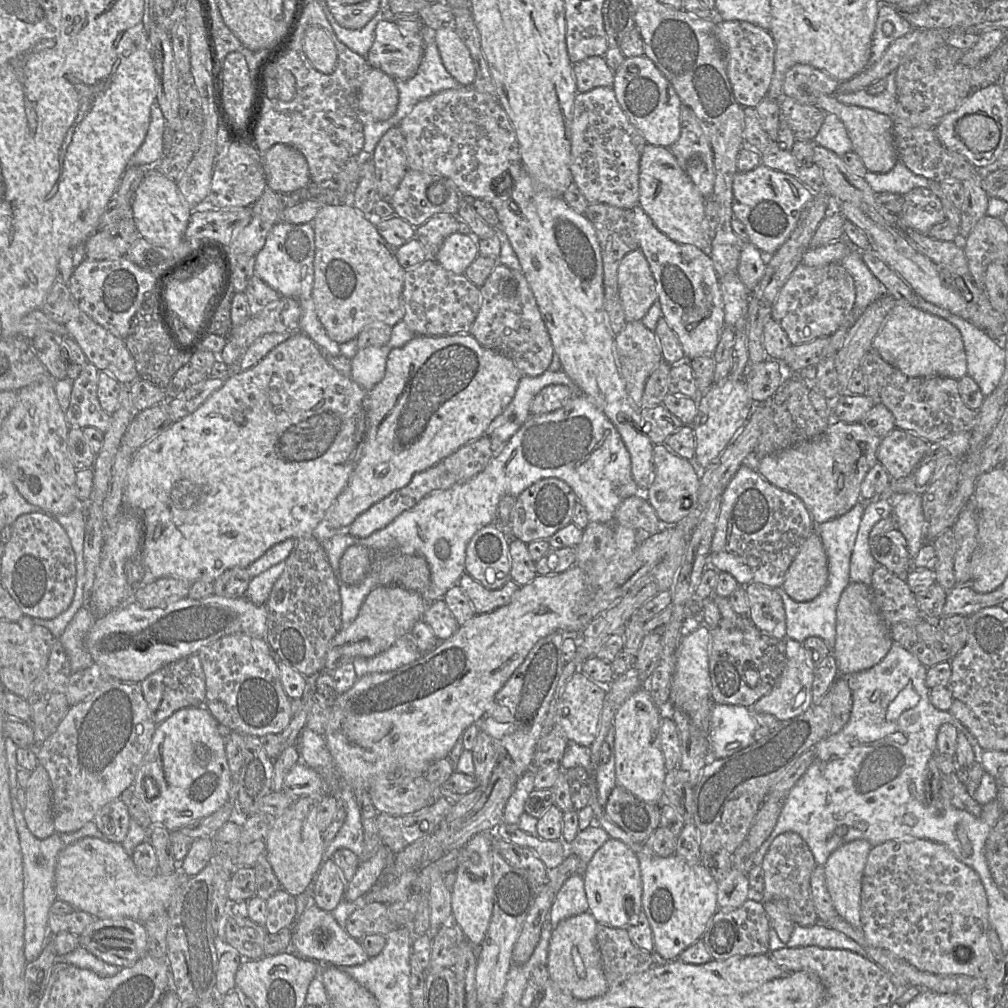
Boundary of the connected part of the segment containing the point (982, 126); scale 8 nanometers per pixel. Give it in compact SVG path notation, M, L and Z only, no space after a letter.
M968 114L960 118L955 132L966 147L974 153L993 150L998 142L1000 131L990 117L983 114Z

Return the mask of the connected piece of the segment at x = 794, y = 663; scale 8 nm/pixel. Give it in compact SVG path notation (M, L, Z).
M785 639L786 663L773 689L761 697L752 707L754 713L768 713L779 721L788 720L804 713L812 704L812 683L815 669L808 661L808 654L800 643L793 639Z

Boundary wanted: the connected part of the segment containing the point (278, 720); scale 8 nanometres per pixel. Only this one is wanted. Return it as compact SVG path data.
M231 634L201 648L196 654L205 675L205 706L219 724L257 737L279 735L289 725L292 699L283 689L276 662L263 638Z

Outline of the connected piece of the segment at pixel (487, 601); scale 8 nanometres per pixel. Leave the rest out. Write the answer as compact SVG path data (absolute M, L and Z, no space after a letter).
M466 572L460 577L458 585L469 598L476 614L488 613L506 605L520 587L516 582L509 579L501 588L490 590Z

